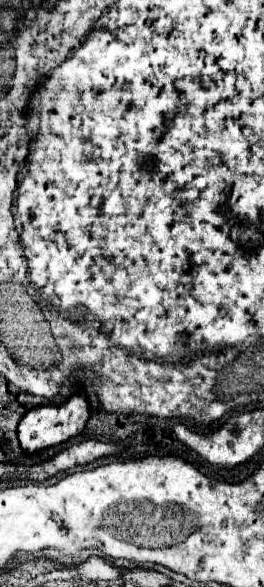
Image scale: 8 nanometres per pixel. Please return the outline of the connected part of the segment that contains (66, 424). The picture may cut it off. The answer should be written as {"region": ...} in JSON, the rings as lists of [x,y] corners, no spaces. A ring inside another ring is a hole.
{"region":[[[75,395],[59,407],[35,407],[29,413],[25,413],[25,417],[21,419],[21,423],[17,427],[17,437],[19,437],[21,449],[31,455],[31,453],[43,451],[47,447],[65,443],[67,439],[79,435],[85,429],[89,415],[91,415],[91,411],[89,411],[89,403],[87,403],[85,395]]]}

